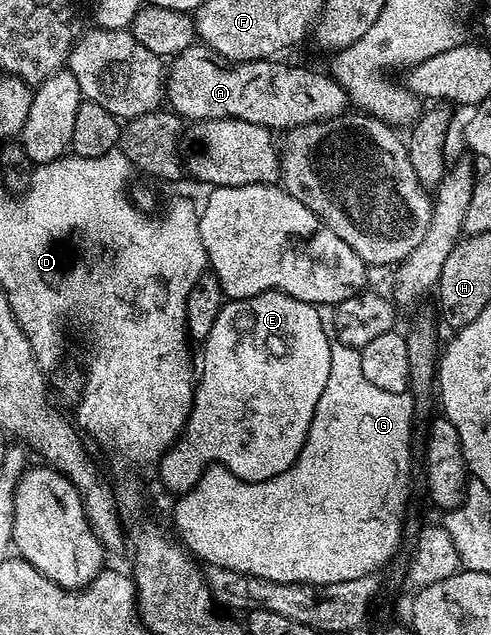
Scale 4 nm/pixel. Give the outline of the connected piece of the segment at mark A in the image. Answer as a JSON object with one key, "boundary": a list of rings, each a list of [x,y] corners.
{"boundary":[[[205,45],[189,47],[169,60],[165,102],[186,121],[239,119],[271,129],[319,123],[347,110],[346,90],[329,74],[278,62],[282,61],[257,59],[236,64],[215,57]]]}

